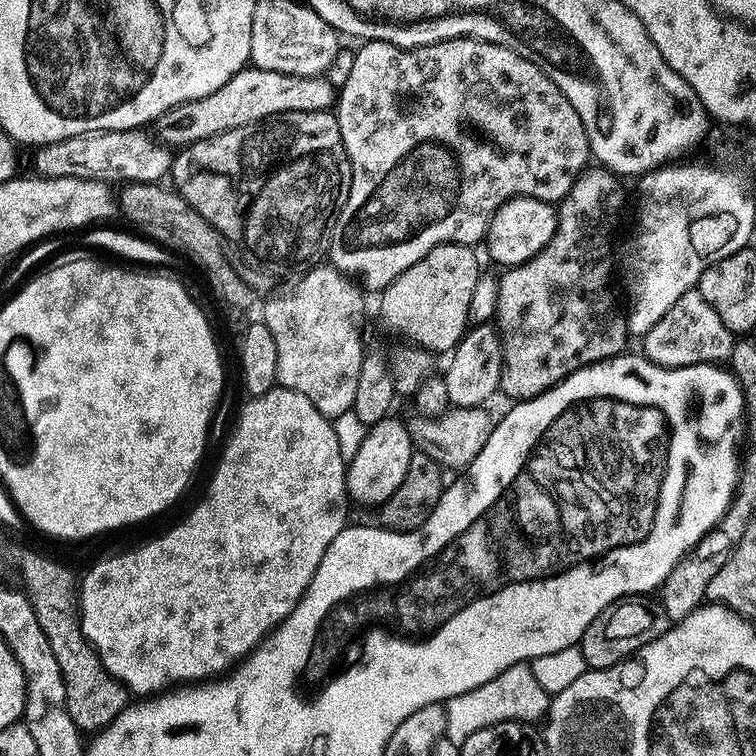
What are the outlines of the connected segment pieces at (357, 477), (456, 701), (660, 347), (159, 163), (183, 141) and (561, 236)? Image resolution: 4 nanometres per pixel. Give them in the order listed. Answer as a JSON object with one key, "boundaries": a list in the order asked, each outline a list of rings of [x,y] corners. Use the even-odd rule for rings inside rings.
{"boundaries":[[[[389,414],[371,425],[366,438],[362,438],[362,446],[358,446],[358,454],[347,461],[348,495],[355,503],[357,500],[360,504],[382,505],[398,486],[402,486],[402,478],[406,478],[406,466],[410,466],[414,451],[412,434],[403,419],[395,420],[394,417]]],[[[527,663],[515,664],[503,671],[490,682],[467,691],[466,694],[456,695],[445,703],[445,739],[455,745],[463,745],[470,734],[485,729],[486,726],[496,725],[508,720],[522,720],[525,723],[536,722],[547,713],[550,694],[542,689],[537,678],[534,677],[531,665]]],[[[698,290],[682,294],[654,326],[642,337],[643,355],[663,368],[685,368],[695,364],[715,364],[727,361],[732,354],[734,334],[714,314],[714,306],[702,298]]],[[[131,128],[117,132],[87,132],[74,134],[74,138],[62,138],[62,142],[37,147],[35,171],[41,176],[54,178],[82,178],[102,180],[116,186],[119,180],[134,184],[160,182],[171,173],[174,152],[171,147],[155,148],[147,131]]],[[[245,66],[241,72],[234,74],[234,78],[230,78],[230,82],[226,82],[226,86],[222,86],[214,94],[206,94],[206,98],[182,102],[165,112],[158,121],[158,127],[160,127],[160,134],[167,145],[187,146],[199,140],[217,136],[219,132],[257,124],[259,120],[264,120],[268,116],[277,116],[283,112],[329,111],[335,105],[337,95],[337,89],[333,88],[331,82],[323,75],[295,76],[274,70],[262,70],[255,66]]],[[[603,166],[585,167],[577,176],[576,181],[570,186],[568,195],[559,201],[558,211],[556,213],[556,233],[554,238],[534,258],[530,258],[521,264],[513,264],[507,269],[505,276],[499,277],[500,289],[498,290],[498,300],[496,302],[496,315],[494,317],[495,327],[500,333],[500,343],[504,345],[504,365],[500,375],[499,391],[505,392],[508,396],[513,396],[513,401],[519,402],[529,400],[538,394],[542,394],[548,388],[553,388],[559,380],[565,380],[567,376],[575,369],[586,364],[594,364],[608,359],[609,356],[618,356],[625,351],[624,343],[630,340],[628,334],[628,321],[625,313],[620,312],[616,305],[616,300],[612,297],[612,235],[616,232],[616,223],[620,220],[620,211],[624,208],[624,188],[621,177],[617,173],[609,172]]]]}

